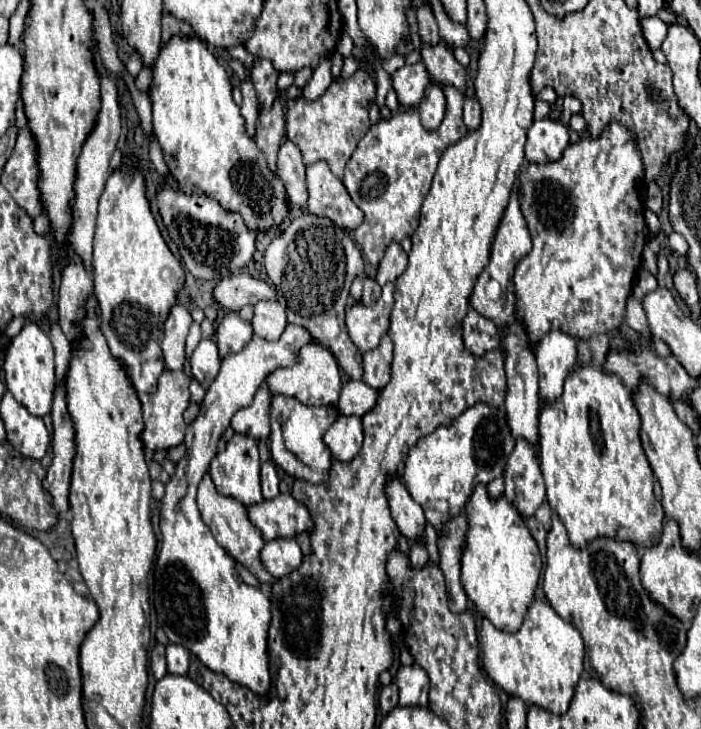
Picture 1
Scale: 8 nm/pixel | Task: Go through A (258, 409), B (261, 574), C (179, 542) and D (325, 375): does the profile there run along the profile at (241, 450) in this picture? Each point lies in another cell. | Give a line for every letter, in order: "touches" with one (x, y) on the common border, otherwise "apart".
A: touches (247, 435)
B: touches (224, 494)
C: touches (210, 462)
D: apart

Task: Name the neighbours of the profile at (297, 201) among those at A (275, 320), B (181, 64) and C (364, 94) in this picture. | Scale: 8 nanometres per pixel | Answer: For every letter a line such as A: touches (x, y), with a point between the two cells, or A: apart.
A: apart
B: touches (284, 185)
C: touches (298, 149)

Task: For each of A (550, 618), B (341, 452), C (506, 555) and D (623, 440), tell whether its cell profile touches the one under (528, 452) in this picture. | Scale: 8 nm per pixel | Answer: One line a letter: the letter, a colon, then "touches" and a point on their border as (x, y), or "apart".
A: apart
B: apart
C: touches (514, 506)
D: touches (541, 474)

